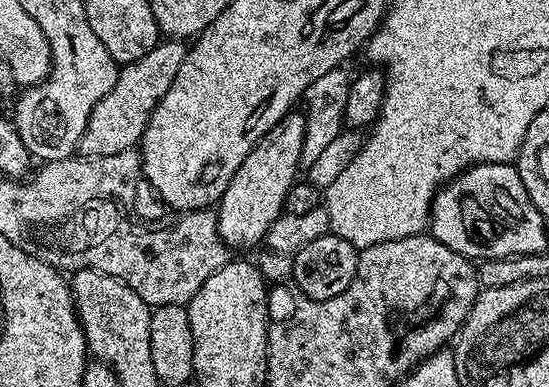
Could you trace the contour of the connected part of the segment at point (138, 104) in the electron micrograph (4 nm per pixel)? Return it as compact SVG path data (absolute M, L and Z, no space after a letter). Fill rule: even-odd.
M159 41L152 50L144 53L144 57L140 57L140 61L125 64L118 72L116 85L112 85L112 93L100 97L96 109L92 109L92 117L88 117L80 144L81 154L104 157L137 148L156 105L164 93L168 93L172 81L176 81L176 73L180 73L187 50L187 44L182 41Z

